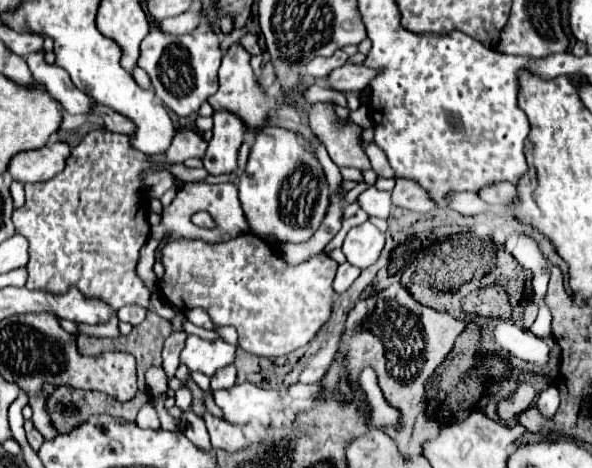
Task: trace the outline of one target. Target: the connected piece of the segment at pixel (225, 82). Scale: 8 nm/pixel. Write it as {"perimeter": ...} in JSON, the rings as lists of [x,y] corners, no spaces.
{"perimeter":[[[234,42],[228,52],[222,58],[220,70],[218,70],[218,78],[220,78],[220,88],[218,92],[210,98],[210,104],[214,110],[230,110],[238,116],[242,116],[242,120],[246,122],[248,128],[256,128],[256,126],[264,126],[266,114],[268,110],[280,110],[282,102],[268,96],[266,92],[262,92],[262,88],[256,82],[254,70],[250,66],[250,54],[244,50],[244,46],[240,42]]]}

